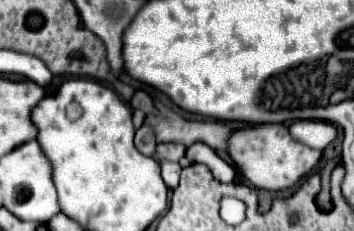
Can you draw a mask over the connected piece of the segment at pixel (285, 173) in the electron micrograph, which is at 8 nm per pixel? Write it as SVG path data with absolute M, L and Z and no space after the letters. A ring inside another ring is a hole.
M255 124L255 128L241 126L235 132L231 132L231 138L227 138L227 152L231 160L241 168L241 174L255 188L271 192L295 186L321 160L319 150L313 150L305 144L299 144L297 140L291 140L289 128L283 124Z

